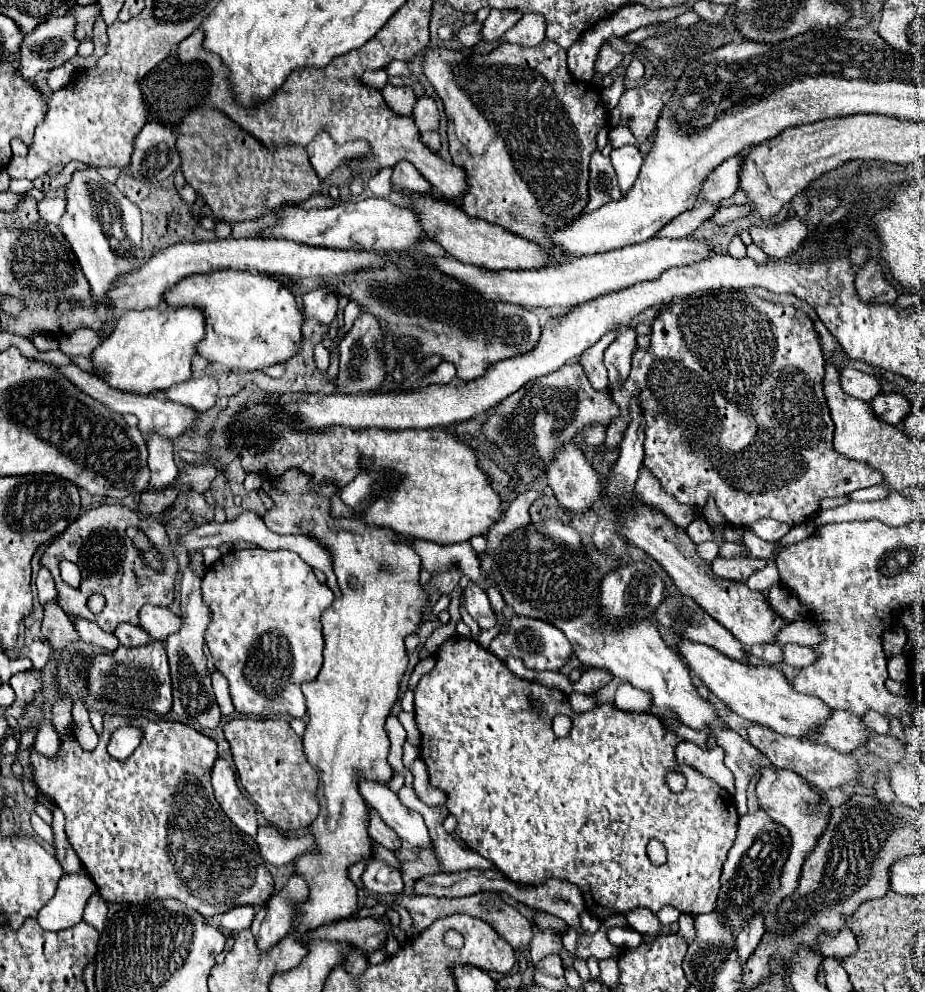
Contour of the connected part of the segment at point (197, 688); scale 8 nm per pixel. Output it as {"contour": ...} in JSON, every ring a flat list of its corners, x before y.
{"contour":[[188,565,178,583,180,591,180,619,182,627,174,635,166,639,166,653,170,663,170,675,172,675,172,713,176,715,176,721,190,725,194,729,214,729,220,723,220,709,216,705,212,685,210,685,210,671,206,667,206,655,202,651,204,647,204,633,212,621,210,607,202,599,200,591,202,575,194,575,194,569]]}

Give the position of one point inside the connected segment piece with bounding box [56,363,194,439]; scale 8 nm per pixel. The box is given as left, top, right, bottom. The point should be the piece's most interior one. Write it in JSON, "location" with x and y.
{"location":[164,418]}

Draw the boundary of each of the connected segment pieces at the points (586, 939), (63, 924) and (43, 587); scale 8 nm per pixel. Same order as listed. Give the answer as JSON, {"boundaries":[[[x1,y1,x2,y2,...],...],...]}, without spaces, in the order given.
{"boundaries":[[[614,915,612,919,608,919,606,923,600,925,600,929,594,935,584,935,582,939,578,939,578,947,576,947,576,955,584,961,588,961,590,957,596,957,598,961,614,957,620,959,622,957,622,947,616,947,608,941,608,929,610,927,626,927,626,917,618,917]],[[84,869,78,873,64,875,58,883,54,899,46,907,42,907,36,917,40,927,50,931,64,931,78,925,82,921,84,905,94,891,96,885]],[[40,569,38,571,38,577,36,577,36,589,38,589,38,599,40,599,40,605,48,605,48,603,56,603,58,601,58,591,56,591,56,585,54,585,54,579,50,575,48,569]]]}

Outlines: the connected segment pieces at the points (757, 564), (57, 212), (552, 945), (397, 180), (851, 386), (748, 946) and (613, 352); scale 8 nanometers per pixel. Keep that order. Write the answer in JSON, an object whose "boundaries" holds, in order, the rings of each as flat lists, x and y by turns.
{"boundaries":[[[716,557,712,563,712,571,714,575,718,575,720,579,730,579,730,581,738,581,738,583,746,583,748,577,762,569,766,565,764,559,724,559,724,557]],[[42,199,42,201,38,201,38,213,44,221,58,223,66,209,64,205,66,205,64,199]],[[536,927,532,929,534,937,530,943,530,959,532,959,532,967,536,967,546,955,560,955,562,949,562,939,558,937,558,933,554,931,538,931]],[[398,163,398,165,394,167,392,187,394,187,396,191,416,193,416,195,424,195,424,193,428,193,428,191,432,189,430,183,428,183,410,163]],[[852,367,840,369,840,385,850,397,862,401,872,401,880,393,880,383,874,377,864,375]],[[756,913,750,923,740,931,740,935,736,937,736,945,738,945,738,961,742,963,742,967,746,965,746,961,752,957,754,949,758,947,760,939,764,935,764,923,762,923,762,915]],[[634,327,620,329,616,333,616,339,604,351,604,365,608,369,610,387,622,383,628,377,634,349,636,349,636,331,634,331]]]}

